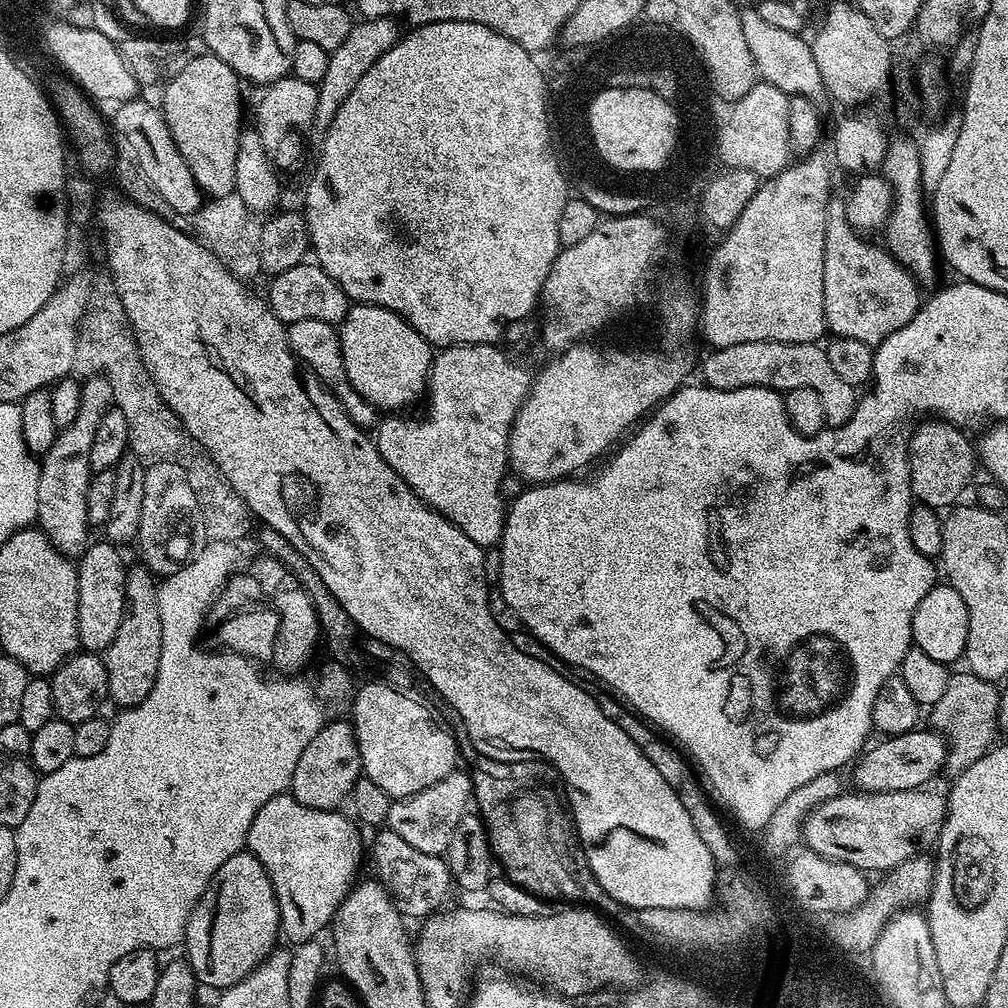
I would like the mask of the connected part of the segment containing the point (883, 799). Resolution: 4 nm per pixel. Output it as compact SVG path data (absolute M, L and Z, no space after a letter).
M924 788L893 792L845 791L838 798L822 802L822 806L804 819L803 843L811 851L862 868L865 873L886 874L902 862L927 853L940 839L948 801L943 795L928 791Z

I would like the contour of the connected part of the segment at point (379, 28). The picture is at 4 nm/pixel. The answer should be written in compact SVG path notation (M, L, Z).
M392 18L361 19L353 23L350 35L342 42L342 46L330 53L330 66L326 66L326 75L316 90L318 106L312 127L317 133L328 131L330 122L334 122L334 114L342 110L342 102L346 102L346 97L354 91L354 86L358 86L362 74L366 74L366 70L370 70L370 66L374 66L374 62L378 62L378 58L382 58L382 54L386 54L386 50L393 48L397 40L401 39L402 31L396 24L399 23Z

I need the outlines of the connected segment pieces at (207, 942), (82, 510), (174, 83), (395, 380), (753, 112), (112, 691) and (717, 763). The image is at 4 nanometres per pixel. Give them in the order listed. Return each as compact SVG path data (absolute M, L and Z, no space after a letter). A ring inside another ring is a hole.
M245 850L234 854L234 858L226 858L226 862L222 862L222 866L214 874L214 878L210 882L208 889L202 894L202 898L198 902L198 906L194 906L194 910L190 914L190 922L186 926L186 934L184 935L184 943L182 945L183 951L186 950L186 959L190 967L192 967L192 973L196 975L197 981L201 985L204 984L208 988L216 988L215 990L223 990L234 986L238 982L242 982L242 978L246 978L246 974L250 974L263 962L266 957L274 951L277 947L278 941L276 941L276 935L281 935L282 929L280 926L280 907L276 901L276 891L272 885L272 879L266 874L266 870L262 866L262 862L258 862L258 858L254 858L251 852Z
M89 376L81 383L82 406L70 426L59 429L56 441L39 461L38 478L38 527L50 538L50 542L69 558L84 555L84 549L90 543L88 515L86 514L86 490L92 481L90 466L90 446L94 446L94 433L98 431L98 422L108 413L114 404L112 383L106 376Z
M205 54L194 58L184 69L178 70L174 78L163 85L164 104L162 111L164 121L178 146L178 154L186 158L186 166L190 166L190 174L200 183L200 191L205 197L230 196L235 193L234 162L238 159L238 138L242 131L240 119L244 116L244 108L240 105L240 87L242 81L236 72L222 58Z
M353 303L346 318L338 325L338 331L342 358L346 362L346 378L350 378L350 386L354 386L354 390L358 390L358 394L362 394L366 402L370 402L377 410L404 410L407 409L404 408L407 404L412 404L419 396L421 399L425 395L434 348L398 314L373 304Z
M757 82L741 100L731 105L732 113L720 128L720 156L725 169L745 168L758 177L767 178L777 176L788 167L794 156L788 97L778 86Z
M144 566L127 569L128 580L124 583L124 617L114 642L102 659L108 679L108 700L121 709L133 708L150 694L154 678L158 674L158 658L162 658L162 621L158 618L157 577Z
M692 388L689 392L678 390L671 398L665 400L662 406L655 409L654 414L647 417L648 424L641 423L639 425L640 432L633 431L631 433L632 440L625 439L623 441L624 448L617 447L615 449L616 456L609 455L607 457L608 464L601 463L599 465L599 467L601 466L600 472L594 473L592 480L565 478L552 480L549 484L533 484L525 487L525 492L513 504L511 501L507 505L504 517L504 536L498 545L501 554L501 578L498 583L498 591L506 598L506 602L510 602L514 614L518 614L521 625L537 642L544 644L549 651L566 663L583 670L589 677L597 676L602 683L609 684L608 688L632 712L639 714L660 732L661 730L669 732L673 737L668 736L677 745L682 746L683 751L693 761L696 759L700 763L700 768L704 771L703 779L705 781L708 779L712 783L712 788L720 795L721 802L736 815L736 820L742 827L763 830L770 822L774 810L778 810L778 806L782 806L784 799L793 790L798 790L798 786L810 782L810 778L818 778L818 774L841 771L845 767L843 764L851 765L865 751L866 745L869 743L868 732L873 731L874 698L878 698L878 690L882 690L882 682L886 682L890 677L899 673L902 658L906 658L908 649L913 647L914 610L918 606L918 602L922 602L922 598L926 598L928 591L938 583L938 568L929 557L918 554L918 550L914 550L914 542L910 542L908 514L914 503L912 481L906 469L900 464L900 420L892 420L892 412L860 412L860 420L851 416L848 423L839 430L825 430L814 438L802 438L799 432L792 430L792 422L785 415L784 401L780 398L776 400L777 393L775 391L717 392L700 388Z

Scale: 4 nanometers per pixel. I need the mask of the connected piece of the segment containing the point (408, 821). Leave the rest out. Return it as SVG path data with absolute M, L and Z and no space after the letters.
M453 770L442 782L434 782L434 786L426 786L426 790L418 790L416 794L393 799L388 815L387 831L398 834L414 850L422 850L422 854L444 856L450 846L450 838L458 821L469 815L470 805L474 800L472 777L467 771Z

